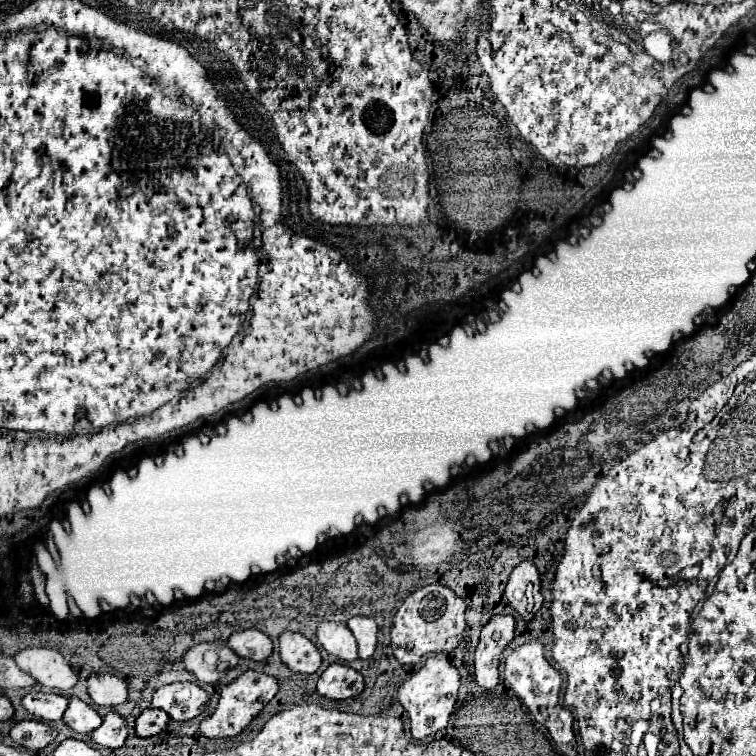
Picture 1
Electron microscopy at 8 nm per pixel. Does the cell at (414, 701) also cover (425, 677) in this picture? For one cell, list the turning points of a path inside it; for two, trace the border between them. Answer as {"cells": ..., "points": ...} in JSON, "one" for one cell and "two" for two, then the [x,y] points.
{"cells":"one","points":[[418,689]]}

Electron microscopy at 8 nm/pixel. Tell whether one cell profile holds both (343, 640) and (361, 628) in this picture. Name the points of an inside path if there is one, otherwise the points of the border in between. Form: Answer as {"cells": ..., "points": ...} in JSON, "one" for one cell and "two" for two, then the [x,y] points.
{"cells":"two","points":[[347,624],[348,628],[350,629],[350,632],[352,632],[354,638],[356,638],[357,640],[357,645],[359,648],[359,659]]}

